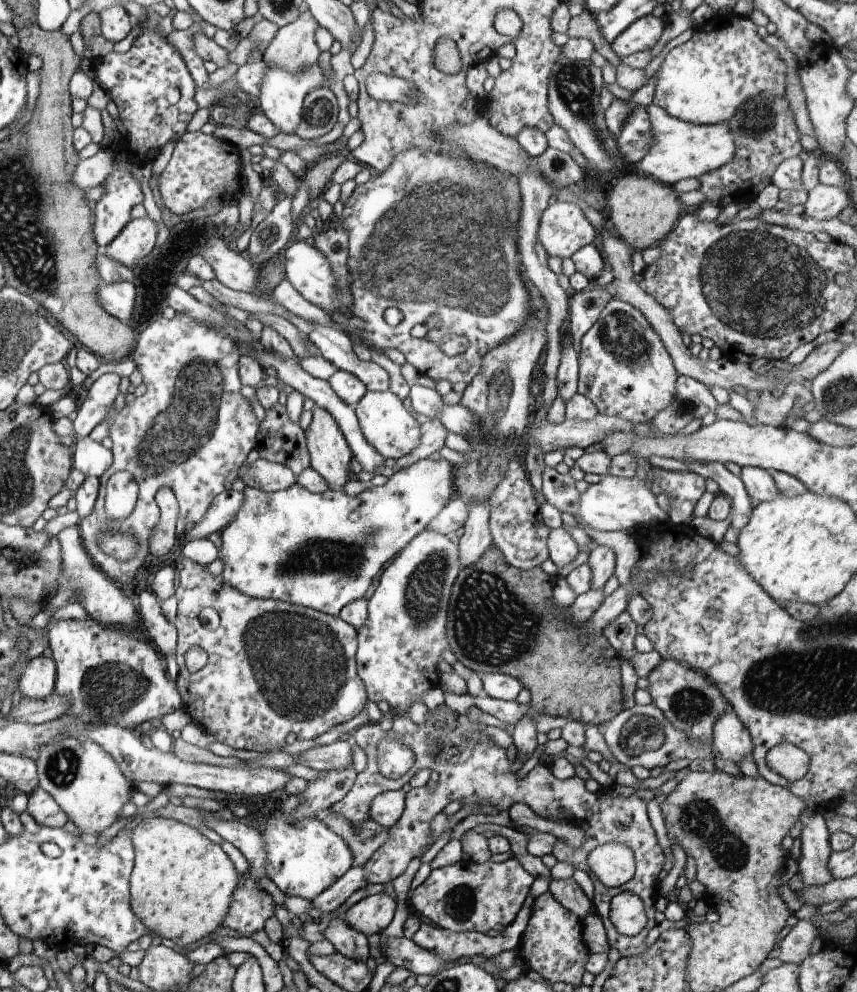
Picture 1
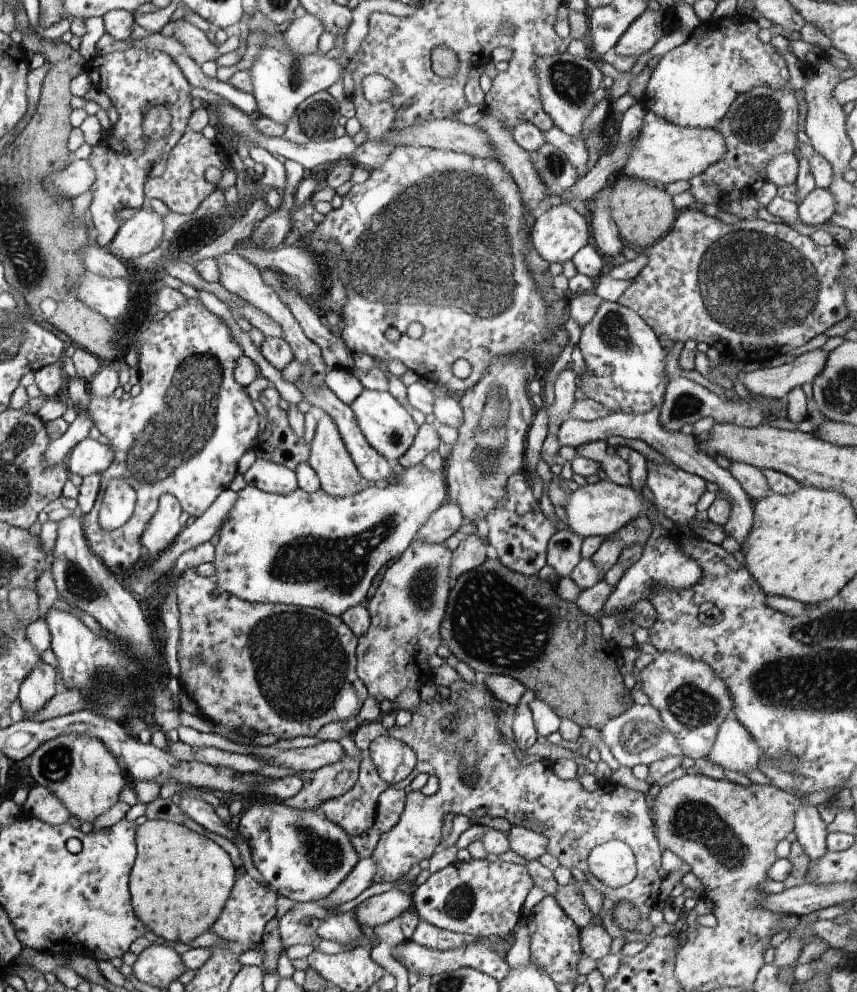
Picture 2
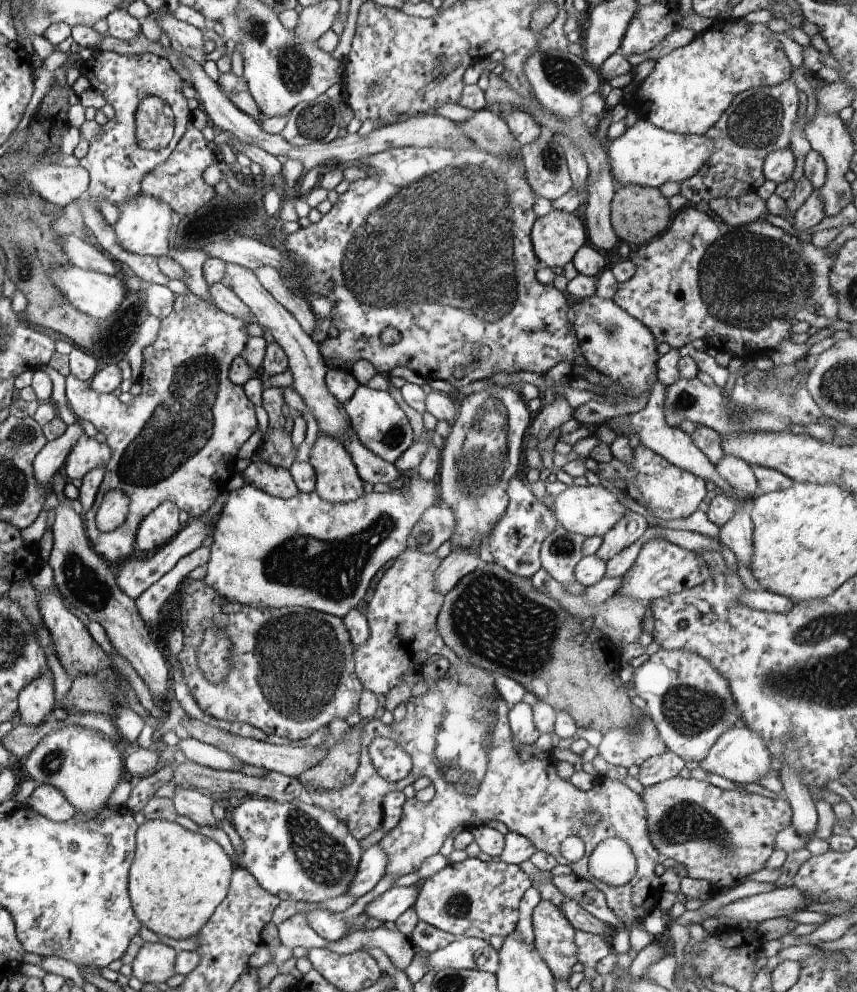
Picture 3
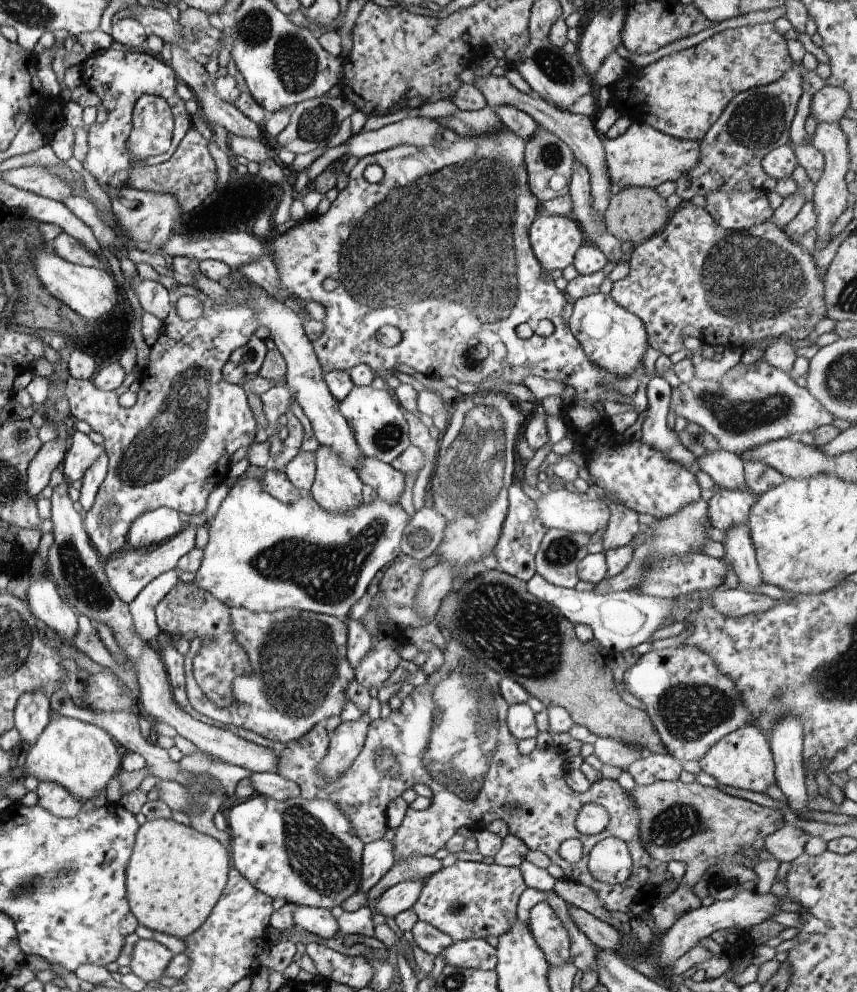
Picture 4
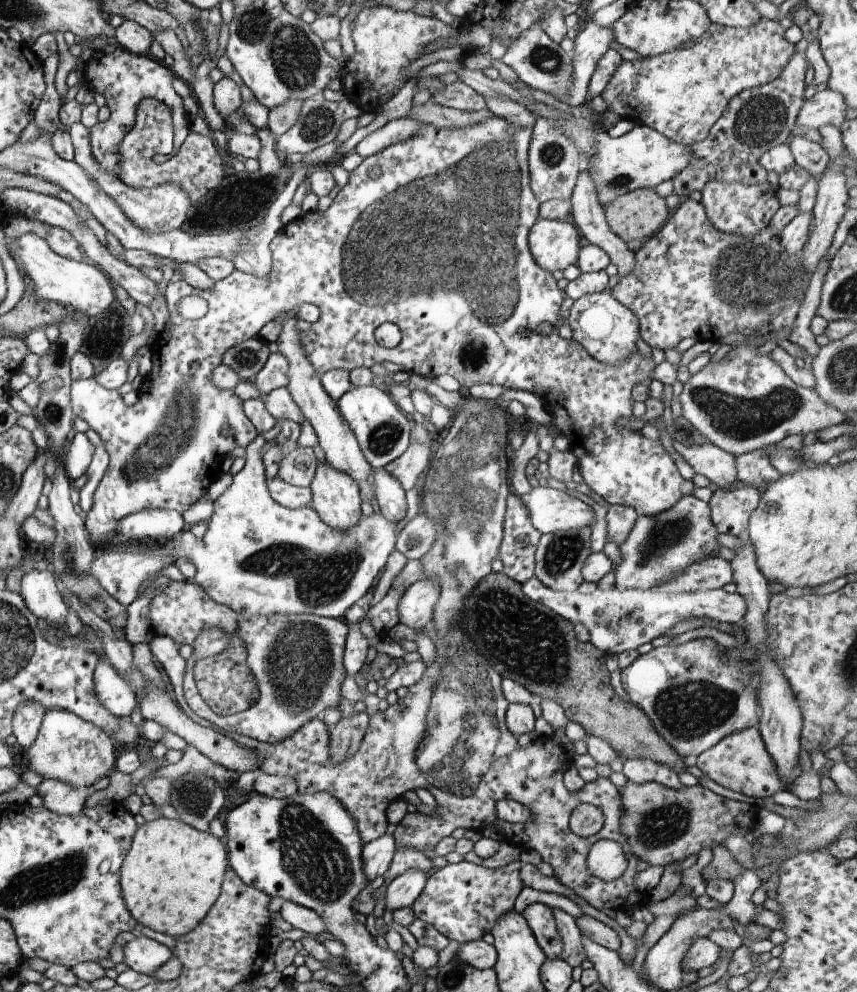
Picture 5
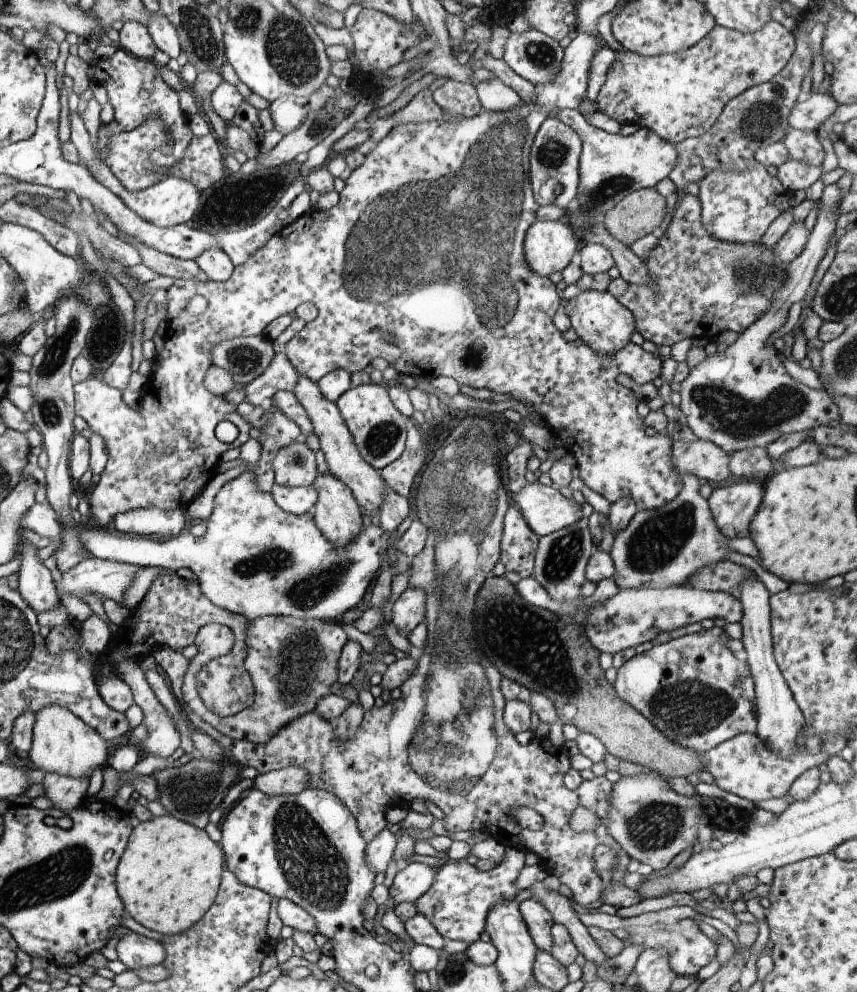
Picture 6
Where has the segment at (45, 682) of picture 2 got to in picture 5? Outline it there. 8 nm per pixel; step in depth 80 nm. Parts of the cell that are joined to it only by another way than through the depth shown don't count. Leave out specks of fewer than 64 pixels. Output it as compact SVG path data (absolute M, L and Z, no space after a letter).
M25 700L13 714L13 734L24 751L37 740L45 712L46 708L39 702Z

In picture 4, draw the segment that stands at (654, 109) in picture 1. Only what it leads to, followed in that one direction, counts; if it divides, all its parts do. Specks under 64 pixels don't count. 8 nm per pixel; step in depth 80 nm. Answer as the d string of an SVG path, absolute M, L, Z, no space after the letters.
M634 121L630 127L615 139L602 136L605 160L611 180L611 196L626 187L650 187L655 189L667 180L677 181L698 163L701 155L701 141L679 139L644 122Z

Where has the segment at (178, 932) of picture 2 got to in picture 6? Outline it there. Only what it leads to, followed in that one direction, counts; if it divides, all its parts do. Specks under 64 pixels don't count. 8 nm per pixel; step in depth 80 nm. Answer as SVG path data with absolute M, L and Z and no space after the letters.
M164 815L132 829L115 879L126 914L150 930L175 935L187 931L214 904L225 868L222 847L204 829Z

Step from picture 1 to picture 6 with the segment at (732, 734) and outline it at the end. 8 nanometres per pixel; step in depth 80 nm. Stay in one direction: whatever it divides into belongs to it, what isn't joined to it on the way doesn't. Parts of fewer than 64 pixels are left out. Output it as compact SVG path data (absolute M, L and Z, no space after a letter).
M754 733L738 734L722 742L710 751L702 753L700 760L706 762L706 771L714 776L714 783L718 788L748 800L755 807L757 802L789 795L794 780L812 768L822 768L828 756L828 753L820 751L819 754L792 754L780 758L778 754L770 752Z

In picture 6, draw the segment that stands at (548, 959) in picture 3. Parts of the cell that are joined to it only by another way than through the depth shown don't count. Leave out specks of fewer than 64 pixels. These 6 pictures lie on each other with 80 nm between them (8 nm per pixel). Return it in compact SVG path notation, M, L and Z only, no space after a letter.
M535 899L523 900L519 904L519 910L525 925L528 929L528 934L532 938L532 942L544 952L550 953L552 950L552 928L554 921L550 912Z

